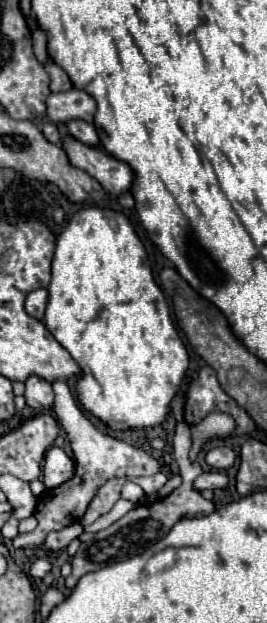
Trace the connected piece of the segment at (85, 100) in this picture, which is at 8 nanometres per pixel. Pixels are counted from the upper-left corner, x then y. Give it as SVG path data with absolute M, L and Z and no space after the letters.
M68 90L60 94L50 94L46 98L46 116L52 122L70 122L70 120L86 120L92 122L96 112L96 102L84 90Z

